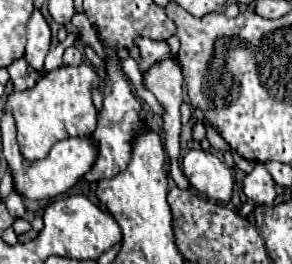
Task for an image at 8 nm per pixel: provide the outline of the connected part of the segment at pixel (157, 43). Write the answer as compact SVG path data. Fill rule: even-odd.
M136 38L136 46L140 48L140 72L146 74L156 62L170 58L170 48L166 40L150 40L150 38Z

